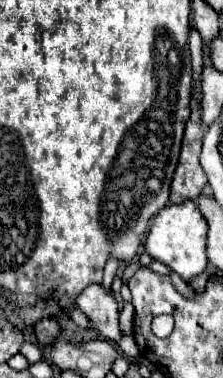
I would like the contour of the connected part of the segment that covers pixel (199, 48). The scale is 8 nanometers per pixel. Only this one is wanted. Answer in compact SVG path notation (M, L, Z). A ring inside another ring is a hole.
M195 28L189 30L189 50L191 50L191 58L193 58L193 84L195 84L195 76L199 70L199 66L203 64L203 42L201 42L201 36Z

